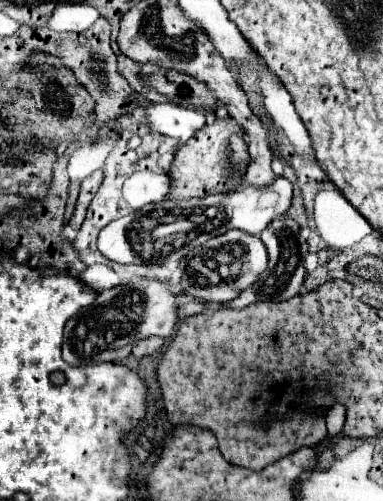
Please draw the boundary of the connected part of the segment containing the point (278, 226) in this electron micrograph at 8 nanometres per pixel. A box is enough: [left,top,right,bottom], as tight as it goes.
[228,217,308,309]

